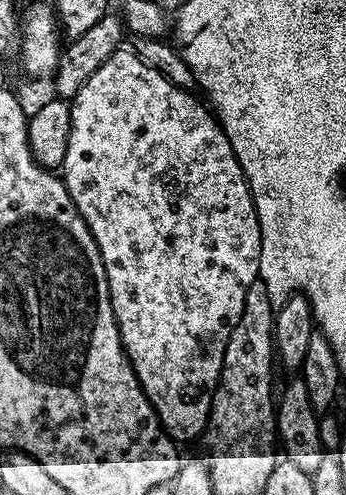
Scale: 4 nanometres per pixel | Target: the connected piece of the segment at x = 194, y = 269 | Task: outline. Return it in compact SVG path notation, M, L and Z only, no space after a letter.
M122 48L115 51L107 60L107 64L103 64L103 68L99 68L95 76L91 76L91 80L87 80L87 84L83 84L83 88L79 88L77 95L71 99L71 136L67 140L67 156L59 168L67 192L99 248L99 256L103 260L109 285L111 308L119 328L121 347L125 349L125 354L133 366L142 392L149 397L150 404L156 410L157 420L161 423L164 433L174 440L193 438L197 433L200 435L209 425L209 410L213 407L213 394L217 390L217 382L221 379L227 340L235 324L239 324L239 316L243 316L243 300L247 300L247 288L251 288L251 284L258 281L261 255L261 229L257 210L253 207L253 193L249 190L249 180L245 177L224 130L221 129L221 123L200 97L193 97L197 96L171 84L171 80L167 80L155 68L148 66L132 49Z

